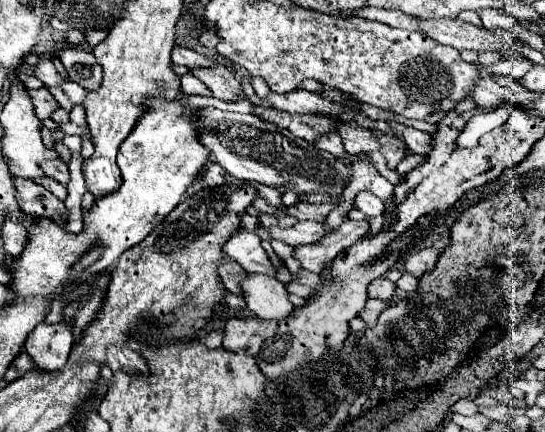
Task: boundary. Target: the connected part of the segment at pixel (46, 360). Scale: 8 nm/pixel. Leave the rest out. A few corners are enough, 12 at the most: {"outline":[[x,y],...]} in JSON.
{"outline":[[39,323],[25,341],[41,371],[57,371],[73,347],[71,327]]}

